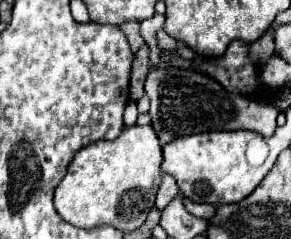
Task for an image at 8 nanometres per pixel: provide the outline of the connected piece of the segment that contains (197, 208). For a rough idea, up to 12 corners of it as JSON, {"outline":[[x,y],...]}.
{"outline":[[185,195],[183,205],[195,217],[205,217],[215,213],[215,205],[205,203],[193,203]]}

